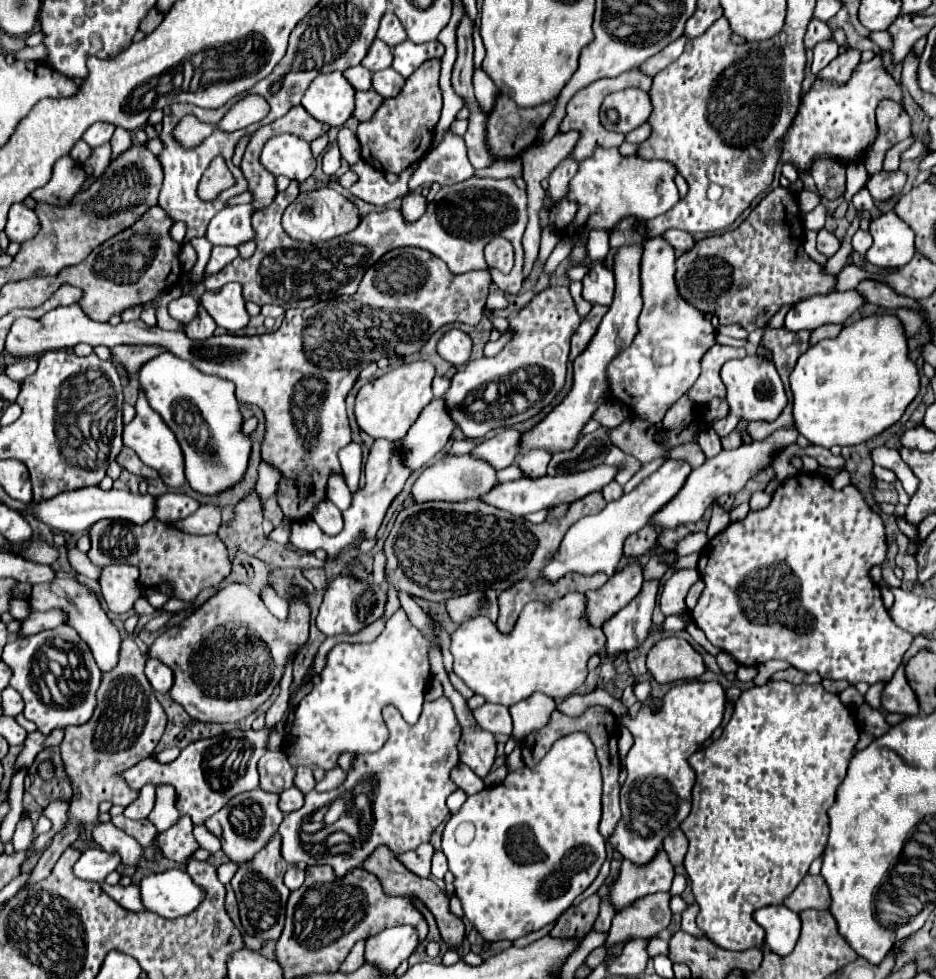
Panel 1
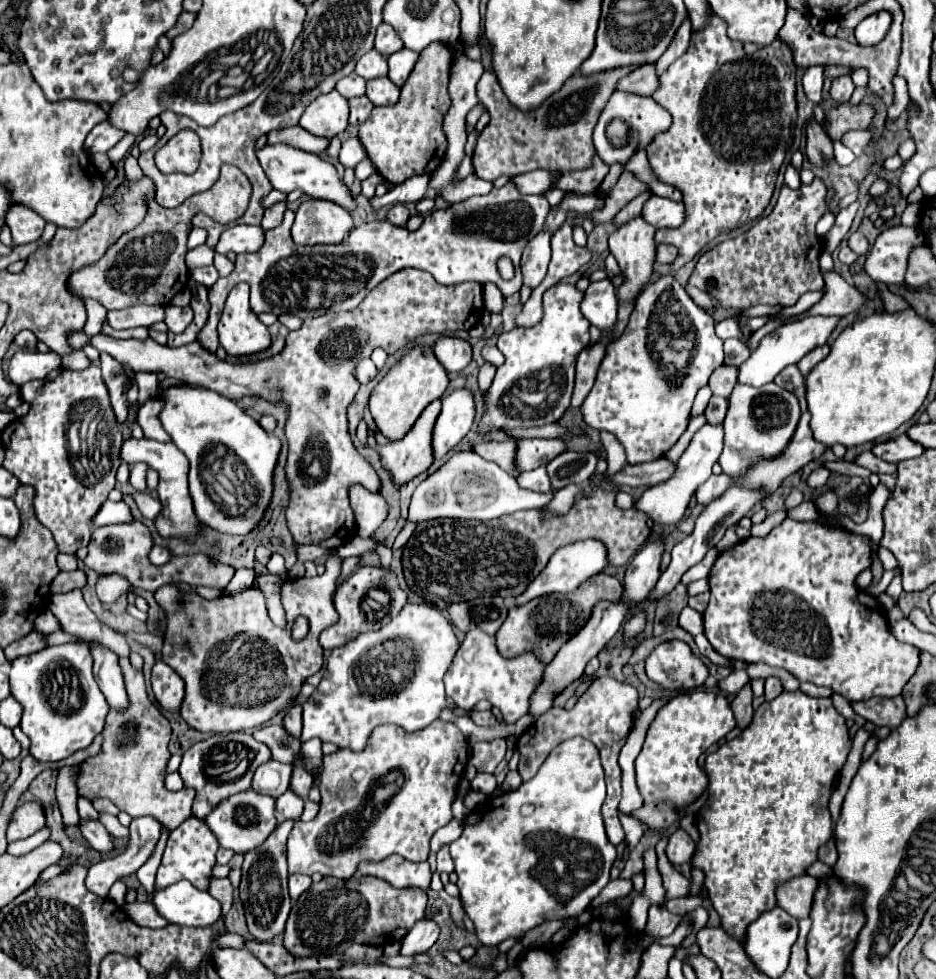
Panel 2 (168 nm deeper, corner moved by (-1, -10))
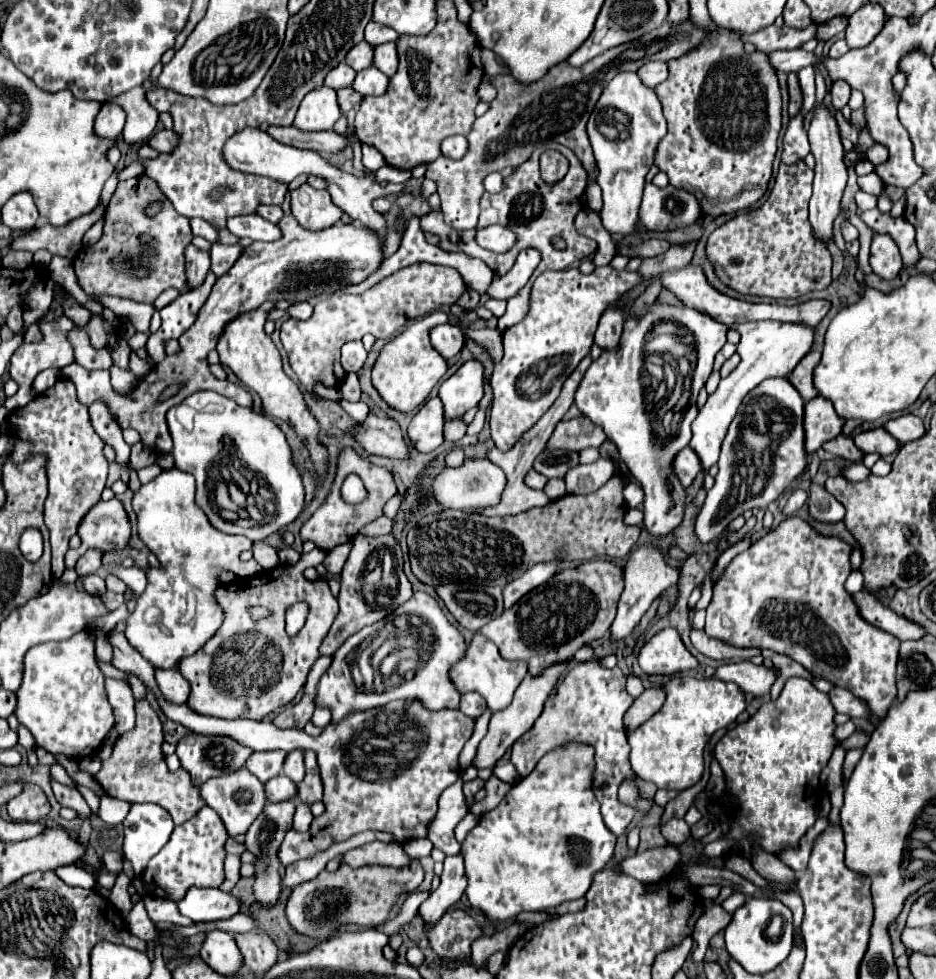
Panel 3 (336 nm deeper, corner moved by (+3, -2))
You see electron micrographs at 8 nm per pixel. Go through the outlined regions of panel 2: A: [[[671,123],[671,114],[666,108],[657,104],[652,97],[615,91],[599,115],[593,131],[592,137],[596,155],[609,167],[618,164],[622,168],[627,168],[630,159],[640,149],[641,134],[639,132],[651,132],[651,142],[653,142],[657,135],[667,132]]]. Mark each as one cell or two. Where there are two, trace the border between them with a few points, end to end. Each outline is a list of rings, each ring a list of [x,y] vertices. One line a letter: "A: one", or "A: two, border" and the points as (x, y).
A: one

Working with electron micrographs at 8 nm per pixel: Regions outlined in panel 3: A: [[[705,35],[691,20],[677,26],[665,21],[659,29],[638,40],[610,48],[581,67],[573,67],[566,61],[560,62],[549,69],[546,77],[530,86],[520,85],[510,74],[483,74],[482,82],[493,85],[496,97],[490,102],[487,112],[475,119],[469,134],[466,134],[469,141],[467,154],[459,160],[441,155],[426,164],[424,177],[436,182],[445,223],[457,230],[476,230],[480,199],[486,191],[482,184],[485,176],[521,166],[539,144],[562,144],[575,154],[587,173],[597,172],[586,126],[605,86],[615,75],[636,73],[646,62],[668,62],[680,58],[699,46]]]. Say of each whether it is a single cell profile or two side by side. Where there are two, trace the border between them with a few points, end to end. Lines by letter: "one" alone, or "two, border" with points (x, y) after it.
A: one

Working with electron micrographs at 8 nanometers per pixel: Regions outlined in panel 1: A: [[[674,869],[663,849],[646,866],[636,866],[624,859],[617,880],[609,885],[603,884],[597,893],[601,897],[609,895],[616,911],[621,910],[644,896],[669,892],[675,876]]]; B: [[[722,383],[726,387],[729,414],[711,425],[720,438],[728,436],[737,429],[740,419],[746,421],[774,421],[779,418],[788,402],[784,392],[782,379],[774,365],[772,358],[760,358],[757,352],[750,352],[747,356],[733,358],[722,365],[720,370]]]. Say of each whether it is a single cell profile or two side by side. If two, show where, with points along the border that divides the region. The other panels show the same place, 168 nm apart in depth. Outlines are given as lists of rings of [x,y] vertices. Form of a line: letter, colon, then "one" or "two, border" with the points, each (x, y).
A: one
B: one

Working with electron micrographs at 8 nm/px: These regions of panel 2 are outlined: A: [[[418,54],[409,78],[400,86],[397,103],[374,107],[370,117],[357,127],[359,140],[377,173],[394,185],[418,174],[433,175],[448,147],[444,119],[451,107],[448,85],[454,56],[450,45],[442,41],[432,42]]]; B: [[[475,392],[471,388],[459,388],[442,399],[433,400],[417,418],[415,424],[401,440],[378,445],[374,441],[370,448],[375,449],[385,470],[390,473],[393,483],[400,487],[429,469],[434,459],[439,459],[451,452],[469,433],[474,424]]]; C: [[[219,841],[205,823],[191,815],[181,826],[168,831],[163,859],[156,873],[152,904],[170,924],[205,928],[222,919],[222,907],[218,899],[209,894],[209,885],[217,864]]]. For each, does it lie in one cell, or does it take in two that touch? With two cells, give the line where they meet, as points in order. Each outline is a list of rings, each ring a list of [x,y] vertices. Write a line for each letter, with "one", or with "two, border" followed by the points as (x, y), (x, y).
A: one
B: two, border (442, 399), (440, 412), (431, 430), (431, 450), (434, 458)
C: two, border (155, 889), (163, 889), (181, 879), (186, 879), (198, 889), (207, 891)

